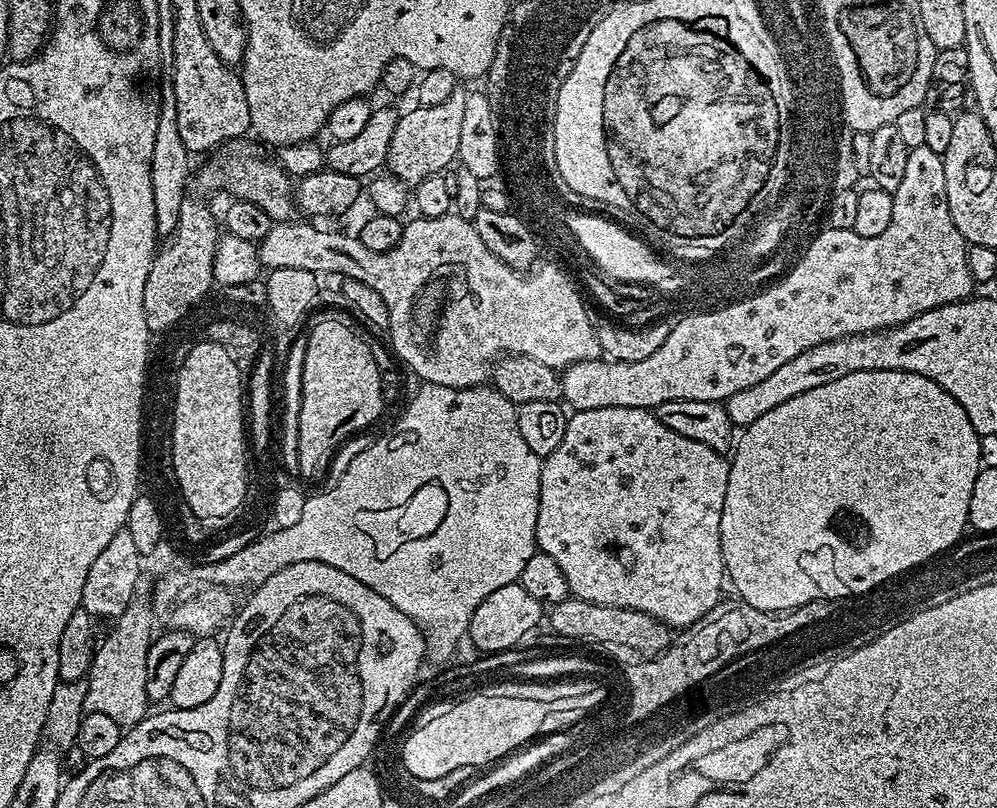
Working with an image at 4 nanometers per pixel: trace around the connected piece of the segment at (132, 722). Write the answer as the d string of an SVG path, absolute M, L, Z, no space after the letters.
M137 598L126 606L121 616L116 617L108 637L99 641L94 662L90 666L86 681L86 692L60 692L60 683L56 684L54 695L50 700L52 716L50 730L66 732L74 730L78 710L97 712L114 718L122 726L135 726L149 715L150 701L146 694L146 654L154 639L152 632L152 612L143 598Z

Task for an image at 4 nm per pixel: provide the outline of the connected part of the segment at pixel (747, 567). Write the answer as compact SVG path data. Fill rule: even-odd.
M898 370L846 374L846 378L814 386L814 390L806 390L806 394L798 394L798 398L790 398L790 402L782 402L782 406L762 414L758 422L748 425L739 433L728 466L720 533L724 570L731 587L732 584L736 587L735 595L763 612L785 613L811 600L839 602L843 596L860 596L863 592L871 593L879 589L883 585L883 578L889 574L897 577L897 569L926 559L928 552L936 552L937 546L949 544L955 548L961 543L960 535L964 528L969 527L970 494L974 490L974 478L978 478L981 469L980 438L970 418L966 418L966 410L962 410L962 406L958 406L954 397L946 394L938 382L922 374Z

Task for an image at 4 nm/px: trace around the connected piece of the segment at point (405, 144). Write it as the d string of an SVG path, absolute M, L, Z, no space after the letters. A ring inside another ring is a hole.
M457 90L442 102L442 106L416 106L413 112L403 113L390 140L390 154L386 165L387 171L408 186L421 184L426 178L441 175L447 164L458 157L458 138L462 138L462 117L466 111L466 95Z

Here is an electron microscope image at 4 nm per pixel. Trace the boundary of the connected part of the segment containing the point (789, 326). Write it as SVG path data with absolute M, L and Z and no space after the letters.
M924 144L910 148L902 186L898 186L892 197L894 218L883 234L878 234L878 238L862 238L850 228L825 227L824 232L817 231L811 237L807 259L792 272L787 283L747 304L713 308L682 317L672 324L666 342L662 342L650 358L642 358L642 362L607 358L574 362L563 369L560 377L563 403L568 406L573 404L571 407L581 412L599 408L655 410L662 406L662 402L675 400L723 402L730 398L730 394L738 394L738 390L746 390L746 386L762 382L762 378L774 374L778 366L790 362L790 358L802 354L802 350L859 332L893 328L926 310L969 299L974 292L974 281L966 262L969 243L962 238L958 226L954 226L954 218L950 218L944 157L934 154L934 150Z

